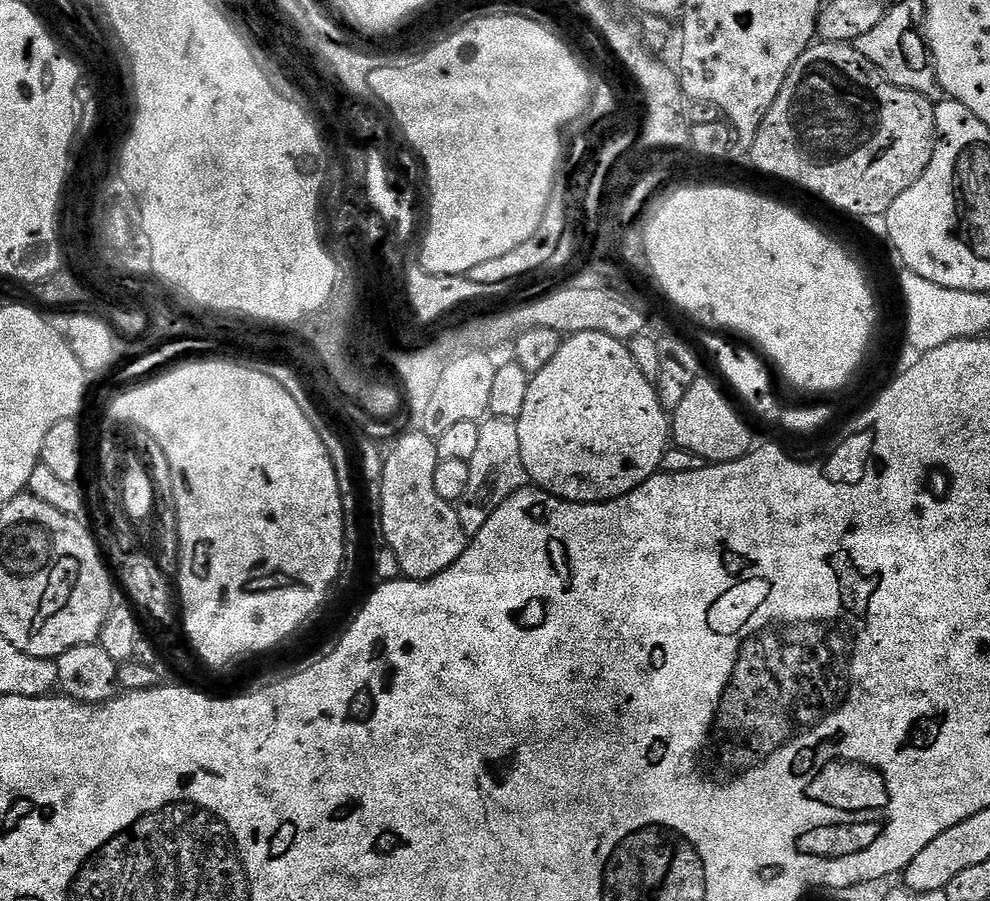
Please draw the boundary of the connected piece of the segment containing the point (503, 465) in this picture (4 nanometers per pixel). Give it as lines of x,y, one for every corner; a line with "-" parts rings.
488,418
483,421
482,427
484,427
484,429
481,430
480,436
477,435
475,437
476,449
474,450
474,454
472,455
471,460
468,461
468,469
470,470
470,482
468,483
468,493
464,495
462,507
459,509
458,512
458,515
460,517
460,527
463,528
465,533
468,534
475,534
479,532
481,526
488,523
488,519
492,517
493,512
495,512
496,509
499,508
500,505
503,504
504,501
507,500
513,492
519,492
522,488
522,484
520,484
520,476
522,480
522,473
524,472
524,463
522,462
522,454
520,453
520,447
518,446
518,430
516,429
515,423
509,422
507,419

